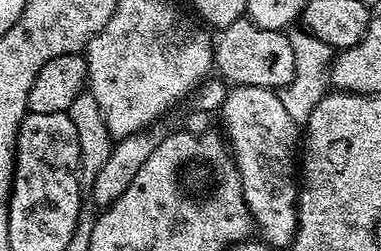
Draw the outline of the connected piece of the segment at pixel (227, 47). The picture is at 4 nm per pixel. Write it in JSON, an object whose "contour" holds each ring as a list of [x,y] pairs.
{"contour":[[[245,16],[220,27],[213,47],[213,61],[216,73],[233,86],[254,86],[279,92],[291,84],[295,76],[295,52],[291,52],[288,33],[259,28]]]}

